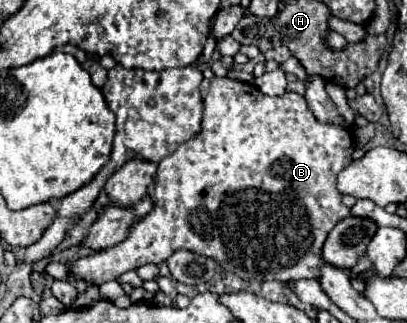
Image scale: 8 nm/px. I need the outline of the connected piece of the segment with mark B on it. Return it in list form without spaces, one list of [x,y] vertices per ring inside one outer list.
[[[212,77],[210,81],[210,93],[204,101],[204,113],[202,113],[202,129],[192,137],[188,139],[186,143],[182,143],[174,153],[170,153],[168,157],[164,157],[160,163],[158,163],[158,171],[156,171],[156,177],[152,181],[152,185],[148,187],[148,195],[152,197],[154,201],[154,209],[152,213],[148,213],[142,221],[134,223],[126,241],[110,247],[110,249],[104,249],[96,255],[90,255],[90,257],[82,257],[74,263],[74,267],[70,269],[70,275],[72,279],[84,279],[88,283],[94,283],[94,285],[102,285],[104,281],[110,281],[110,279],[116,279],[120,277],[122,273],[130,271],[130,269],[138,269],[142,265],[148,265],[148,263],[162,263],[166,261],[176,249],[188,249],[192,253],[198,253],[198,255],[204,255],[204,257],[212,257],[216,259],[226,271],[238,275],[240,279],[246,279],[246,281],[296,281],[296,279],[310,279],[310,277],[318,277],[318,267],[322,263],[322,247],[324,247],[324,241],[328,237],[328,233],[334,229],[334,225],[338,221],[342,221],[344,217],[350,215],[350,207],[346,207],[342,203],[342,193],[336,189],[336,177],[338,173],[348,167],[348,163],[352,161],[352,151],[354,151],[354,139],[352,139],[352,133],[348,127],[340,125],[340,123],[320,123],[312,111],[308,109],[306,105],[306,99],[298,93],[284,93],[284,95],[278,95],[278,97],[268,97],[264,95],[262,91],[258,91],[252,83],[242,83],[242,81],[232,81],[228,77],[220,79],[220,77]]]

